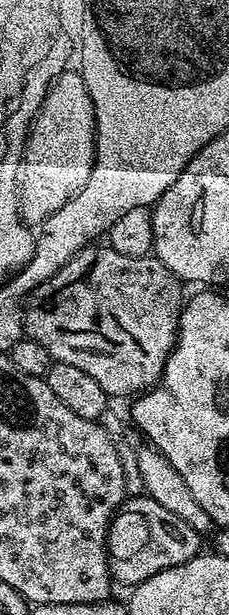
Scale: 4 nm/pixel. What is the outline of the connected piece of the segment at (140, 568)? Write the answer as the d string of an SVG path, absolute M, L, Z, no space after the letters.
M142 494L129 499L126 499L125 503L121 505L113 514L113 521L109 523L109 574L114 581L117 580L121 584L129 584L128 586L136 586L143 583L147 578L151 578L155 574L159 574L159 570L167 570L171 566L179 566L180 564L186 564L191 558L195 558L202 551L201 542L203 542L203 536L197 533L195 530L188 525L187 522L183 521L182 518L177 518L170 510L165 510L163 506L159 506L159 503L155 502L147 496Z

